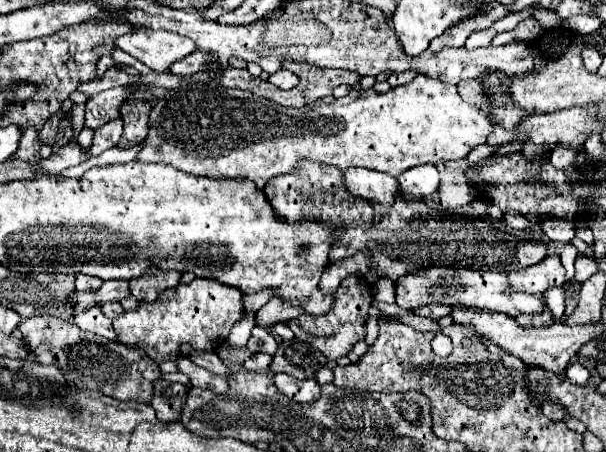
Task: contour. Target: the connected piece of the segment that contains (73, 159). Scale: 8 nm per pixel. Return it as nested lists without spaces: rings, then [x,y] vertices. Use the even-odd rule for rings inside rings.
[[[68,143],[64,147],[60,147],[50,159],[40,159],[38,165],[42,169],[42,175],[48,177],[48,175],[58,175],[62,169],[78,165],[84,159],[88,159],[88,157],[82,153],[82,147],[78,143]]]

